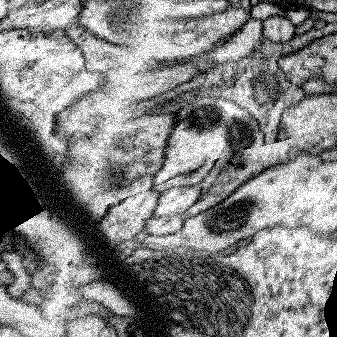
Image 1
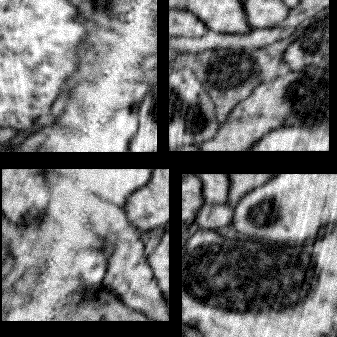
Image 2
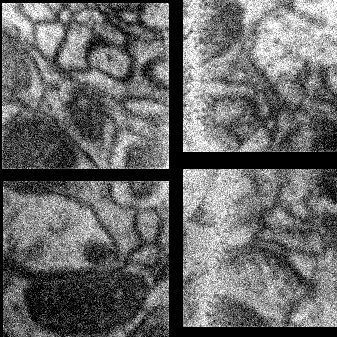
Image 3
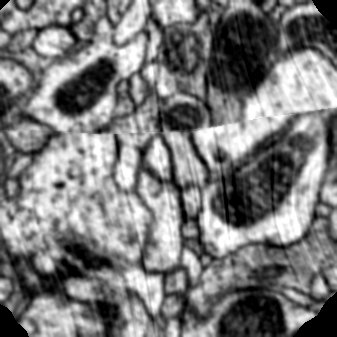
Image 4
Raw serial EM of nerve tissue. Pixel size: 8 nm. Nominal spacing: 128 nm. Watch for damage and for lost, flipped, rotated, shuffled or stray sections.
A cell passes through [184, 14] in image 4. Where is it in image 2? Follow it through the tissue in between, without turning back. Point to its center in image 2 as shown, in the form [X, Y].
[218, 12]

